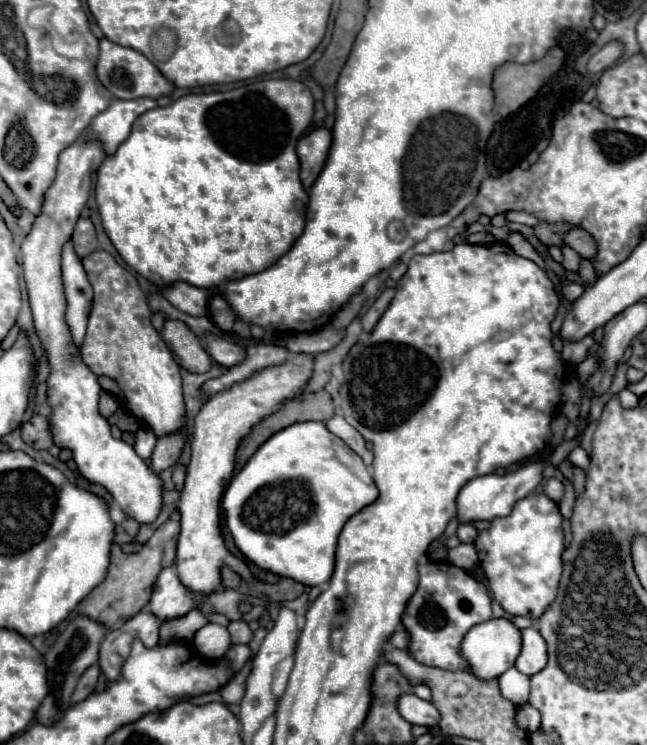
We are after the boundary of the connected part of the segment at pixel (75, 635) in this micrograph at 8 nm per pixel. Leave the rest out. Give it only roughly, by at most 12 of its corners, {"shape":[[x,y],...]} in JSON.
{"shape":[[76,617],[44,655],[50,693],[36,723],[56,725],[106,629]]}

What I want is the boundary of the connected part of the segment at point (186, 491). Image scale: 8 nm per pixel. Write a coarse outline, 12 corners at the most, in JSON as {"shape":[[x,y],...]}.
{"shape":[[306,353],[198,411],[180,493],[176,573],[194,595],[220,567],[258,581],[220,531],[234,451],[312,373]]}

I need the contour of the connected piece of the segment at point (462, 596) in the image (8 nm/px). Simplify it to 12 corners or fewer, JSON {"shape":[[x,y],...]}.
{"shape":[[448,561],[418,563],[408,653],[464,669],[458,647],[492,617],[488,589]]}

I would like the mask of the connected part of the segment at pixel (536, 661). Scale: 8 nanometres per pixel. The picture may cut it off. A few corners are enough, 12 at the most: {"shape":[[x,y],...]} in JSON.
{"shape":[[522,629],[516,669],[530,677],[546,667],[546,641]]}

